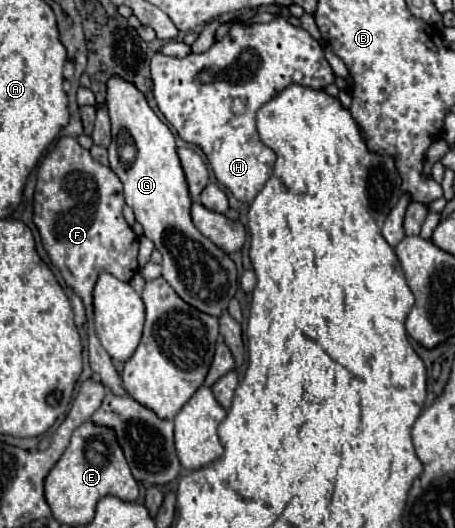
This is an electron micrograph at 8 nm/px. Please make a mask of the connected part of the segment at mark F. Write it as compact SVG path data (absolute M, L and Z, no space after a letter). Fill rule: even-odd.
M62 136L44 156L38 168L38 184L34 192L34 224L40 232L42 244L50 256L50 262L60 270L64 282L82 298L88 314L88 350L90 366L100 382L116 396L124 396L120 374L116 372L112 358L100 346L96 332L92 330L92 288L100 272L110 272L118 280L128 282L138 268L138 238L122 216L124 196L122 182L108 168L96 162L86 148L72 136Z

